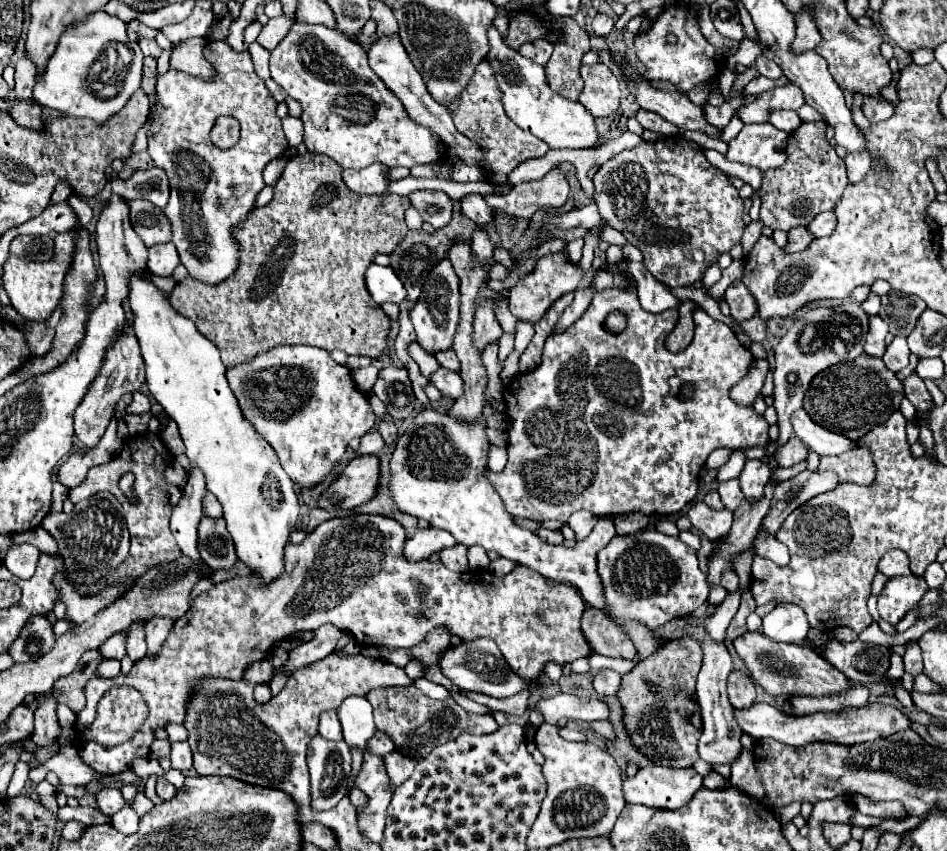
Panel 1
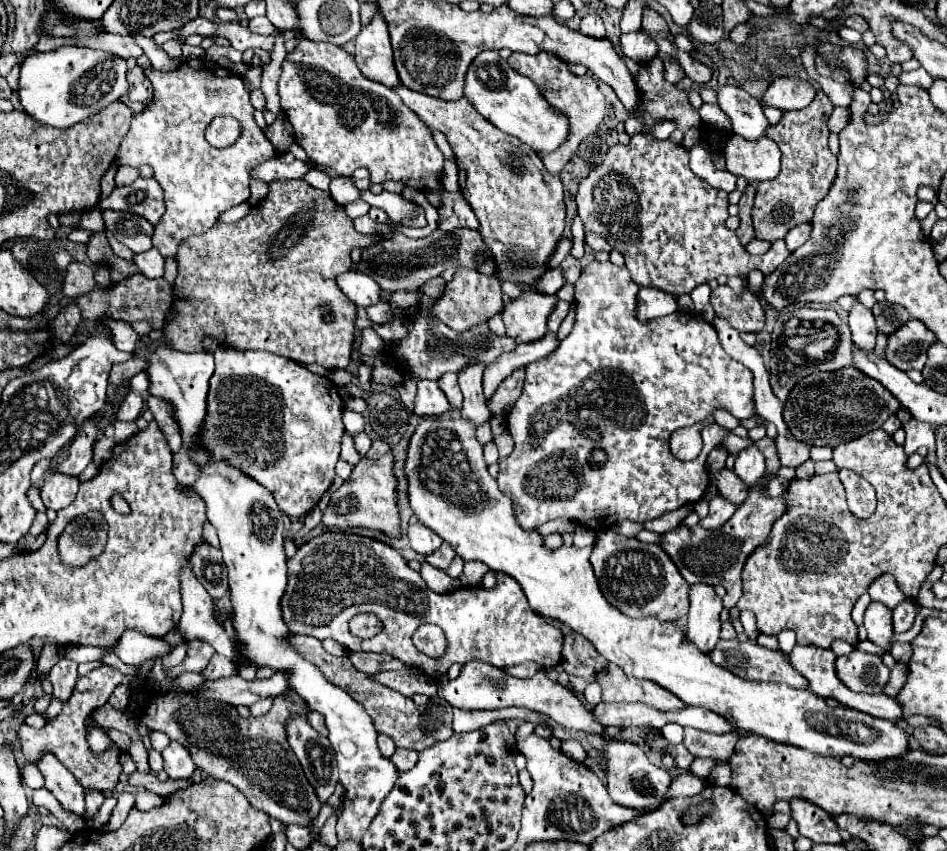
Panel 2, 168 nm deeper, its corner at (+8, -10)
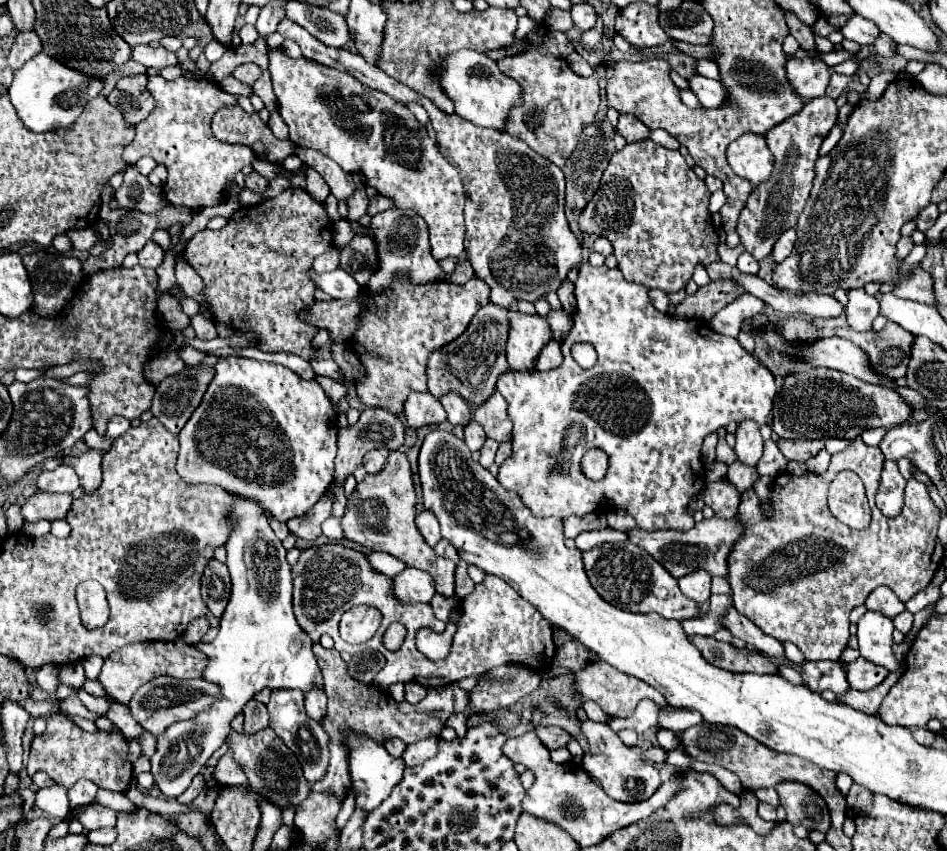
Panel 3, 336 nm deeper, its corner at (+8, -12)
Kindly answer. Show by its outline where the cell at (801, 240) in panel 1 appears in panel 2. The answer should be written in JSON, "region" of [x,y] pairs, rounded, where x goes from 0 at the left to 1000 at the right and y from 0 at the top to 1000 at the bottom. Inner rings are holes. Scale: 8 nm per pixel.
{"region":[[[672,157],[663,172],[648,169],[636,193],[631,193],[615,214],[608,228],[610,251],[617,261],[617,270],[629,273],[638,277],[648,294],[653,294],[659,306],[661,315],[667,322],[667,329],[674,336],[688,336],[701,341],[710,348],[729,345],[735,336],[750,331],[758,324],[781,320],[792,320],[803,315],[807,322],[817,320],[834,298],[828,282],[819,282],[815,291],[806,300],[790,298],[779,280],[777,273],[767,266],[769,259],[769,226],[756,223],[737,209],[727,193],[727,176],[710,165],[693,165],[682,157]]]}

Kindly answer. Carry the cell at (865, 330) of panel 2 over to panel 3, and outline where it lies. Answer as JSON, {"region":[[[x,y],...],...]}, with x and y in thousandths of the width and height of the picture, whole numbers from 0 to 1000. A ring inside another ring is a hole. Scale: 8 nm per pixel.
{"region":[[[902,338],[895,343],[895,357],[893,357],[893,376],[895,383],[904,390],[917,390],[921,388],[921,376],[927,371],[927,353],[923,348],[917,348],[912,338]]]}

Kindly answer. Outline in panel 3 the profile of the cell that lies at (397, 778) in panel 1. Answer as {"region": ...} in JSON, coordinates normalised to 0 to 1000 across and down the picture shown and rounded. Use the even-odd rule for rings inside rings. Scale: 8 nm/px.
{"region":[[[452,865],[450,870],[433,874],[424,891],[427,891],[429,900],[441,900],[441,898],[458,891],[460,886],[463,886],[463,867],[460,865]]]}

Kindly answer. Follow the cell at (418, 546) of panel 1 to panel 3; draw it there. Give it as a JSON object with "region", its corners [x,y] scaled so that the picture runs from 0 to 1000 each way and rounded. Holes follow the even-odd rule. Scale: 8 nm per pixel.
{"region":[[[446,599],[441,606],[439,606],[439,618],[441,623],[446,625],[446,630],[450,632],[450,637],[454,642],[463,639],[463,635],[467,632],[465,630],[465,616],[460,611],[460,606],[454,602],[454,599]]]}

